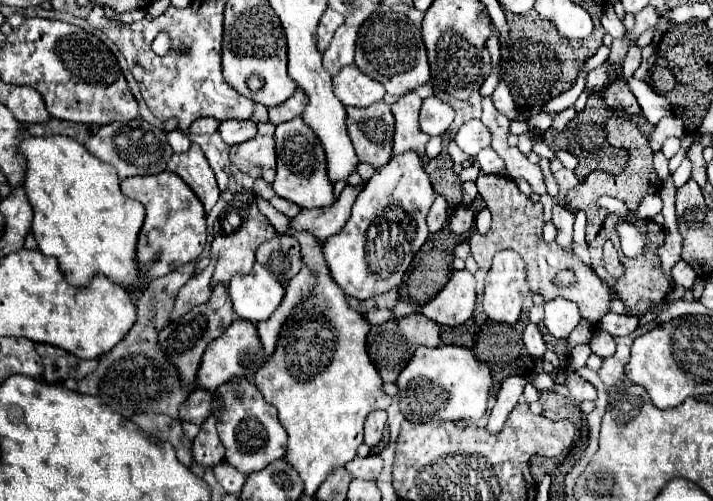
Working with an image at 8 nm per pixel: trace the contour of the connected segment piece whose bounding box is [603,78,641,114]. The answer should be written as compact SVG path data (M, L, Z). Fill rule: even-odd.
M617 78L607 90L605 90L605 102L609 108L617 108L617 110L625 110L627 114L639 114L641 108L635 100L635 96L631 94L625 78Z

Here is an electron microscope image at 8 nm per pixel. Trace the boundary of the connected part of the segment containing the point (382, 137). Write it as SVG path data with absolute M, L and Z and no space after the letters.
M375 102L367 108L347 108L347 132L361 162L381 168L391 158L393 114L389 104Z

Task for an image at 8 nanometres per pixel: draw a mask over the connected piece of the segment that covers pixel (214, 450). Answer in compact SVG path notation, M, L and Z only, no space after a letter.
M209 416L193 442L193 460L203 466L217 466L225 456L225 446L221 444L215 428L215 416Z

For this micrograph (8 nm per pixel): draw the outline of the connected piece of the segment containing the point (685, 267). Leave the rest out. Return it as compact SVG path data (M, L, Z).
M685 262L675 264L675 268L673 268L673 280L675 280L677 284L681 284L683 288L689 290L689 288L693 286L695 278L697 278L697 274L695 274L695 270L693 270L689 264L685 264Z

